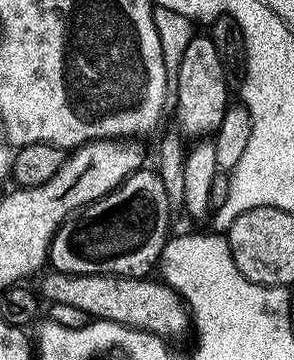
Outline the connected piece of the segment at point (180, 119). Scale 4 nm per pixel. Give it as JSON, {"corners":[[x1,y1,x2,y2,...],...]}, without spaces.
{"corners":[[197,33,183,53,178,69,178,100,174,113,175,129,185,139,200,140,205,136,215,135,222,124,222,116,228,110,229,79,224,77,224,65,220,59,214,40,207,34]]}

